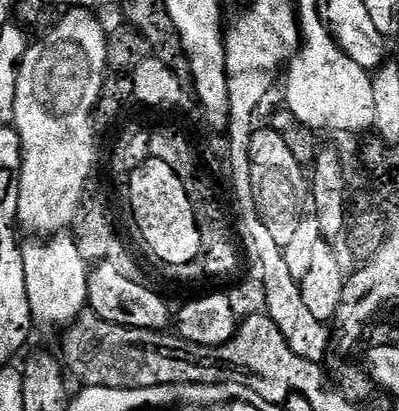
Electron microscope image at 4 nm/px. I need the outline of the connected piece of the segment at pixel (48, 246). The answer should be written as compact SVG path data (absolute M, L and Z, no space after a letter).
M59 233L39 243L42 243L39 247L27 246L22 252L30 318L35 324L43 323L46 327L53 323L69 325L87 310L91 268L84 257L80 257L80 249L73 234Z

